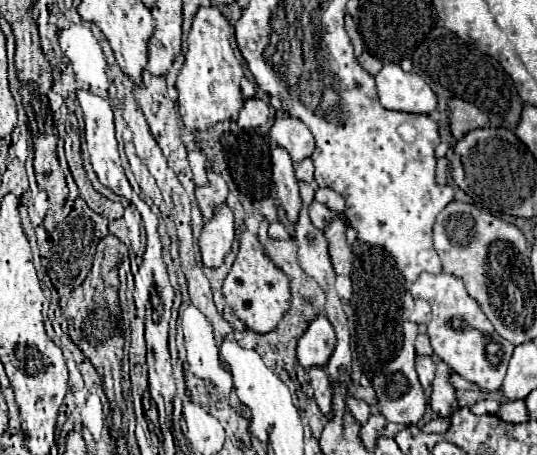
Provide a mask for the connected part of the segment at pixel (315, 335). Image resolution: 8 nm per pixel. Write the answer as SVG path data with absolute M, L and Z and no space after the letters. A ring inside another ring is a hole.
M317 315L297 341L297 359L309 369L325 365L335 347L335 331L325 315Z

